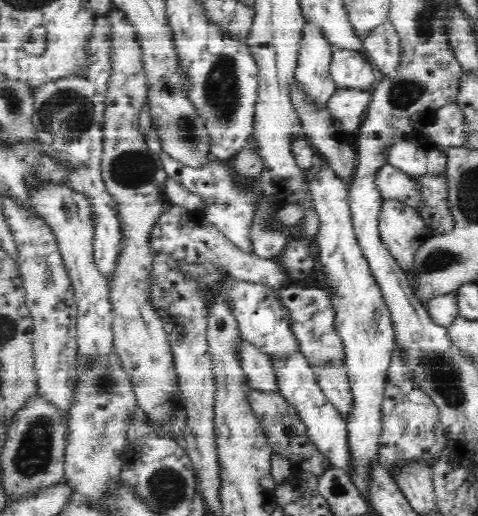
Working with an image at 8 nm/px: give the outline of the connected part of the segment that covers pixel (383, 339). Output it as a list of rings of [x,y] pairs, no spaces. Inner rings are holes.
[[[313,148],[317,158],[317,171],[310,179],[316,212],[322,221],[318,235],[317,258],[325,266],[328,279],[336,296],[332,297],[337,310],[336,328],[341,334],[346,351],[346,370],[354,397],[354,412],[348,417],[351,449],[359,463],[359,471],[350,473],[357,488],[366,496],[366,471],[370,462],[377,460],[377,443],[381,433],[383,389],[387,379],[389,355],[393,349],[393,322],[375,276],[359,245],[350,206],[350,189],[328,165],[326,157]]]

